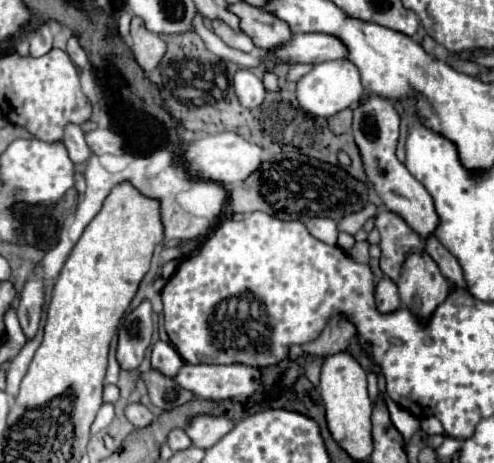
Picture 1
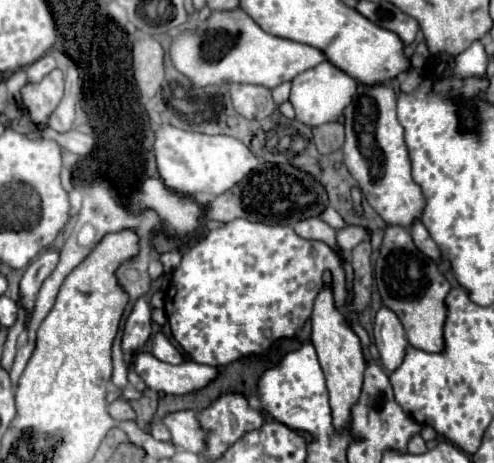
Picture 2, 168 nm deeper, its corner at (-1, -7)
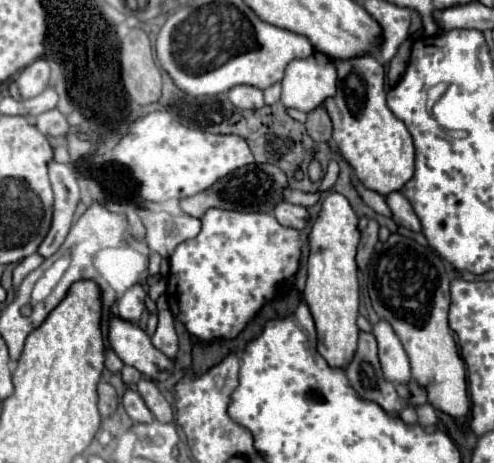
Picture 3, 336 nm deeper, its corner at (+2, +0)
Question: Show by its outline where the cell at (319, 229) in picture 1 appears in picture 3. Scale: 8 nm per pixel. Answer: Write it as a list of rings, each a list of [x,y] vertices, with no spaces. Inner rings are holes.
[[[280,203],[272,211],[272,215],[278,219],[280,225],[284,227],[294,227],[294,229],[304,229],[310,221],[310,213],[302,205],[292,205],[292,203]]]

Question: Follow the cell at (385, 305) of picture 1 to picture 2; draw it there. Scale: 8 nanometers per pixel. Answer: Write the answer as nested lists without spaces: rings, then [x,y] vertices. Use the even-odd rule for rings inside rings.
[[[381,308],[375,318],[373,336],[375,336],[375,344],[379,348],[379,354],[381,354],[383,368],[387,372],[395,372],[395,368],[399,368],[399,364],[403,362],[405,350],[407,350],[405,330],[403,330],[397,314],[391,312],[389,308]]]

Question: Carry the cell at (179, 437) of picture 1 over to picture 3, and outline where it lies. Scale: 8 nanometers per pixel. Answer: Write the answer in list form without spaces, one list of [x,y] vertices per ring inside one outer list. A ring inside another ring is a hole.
[[[126,391],[122,397],[122,405],[132,421],[136,421],[136,423],[152,423],[154,421],[150,409],[146,407],[144,399],[136,391]]]

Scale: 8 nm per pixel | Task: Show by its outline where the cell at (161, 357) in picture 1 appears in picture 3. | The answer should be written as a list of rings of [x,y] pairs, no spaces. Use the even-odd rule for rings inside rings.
[[[164,295],[156,299],[156,307],[158,307],[158,329],[152,335],[152,345],[164,355],[174,357],[178,353],[178,335],[174,331],[174,321]]]

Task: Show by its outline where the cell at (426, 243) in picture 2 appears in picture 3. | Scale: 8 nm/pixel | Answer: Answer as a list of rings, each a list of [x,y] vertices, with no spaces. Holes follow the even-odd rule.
[[[392,193],[386,197],[390,209],[392,209],[392,217],[398,225],[402,225],[404,229],[408,231],[414,231],[414,233],[420,233],[422,231],[422,225],[420,225],[420,219],[416,217],[410,201],[402,195],[402,193]]]

